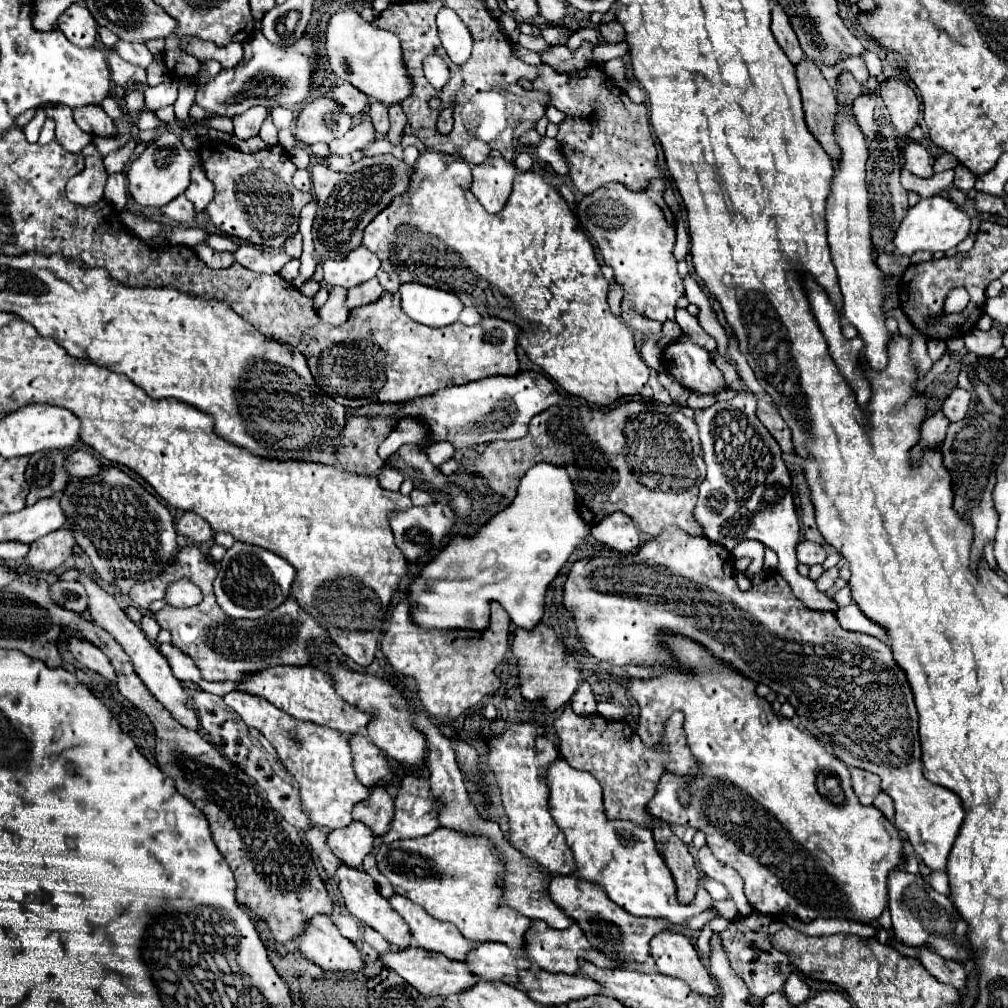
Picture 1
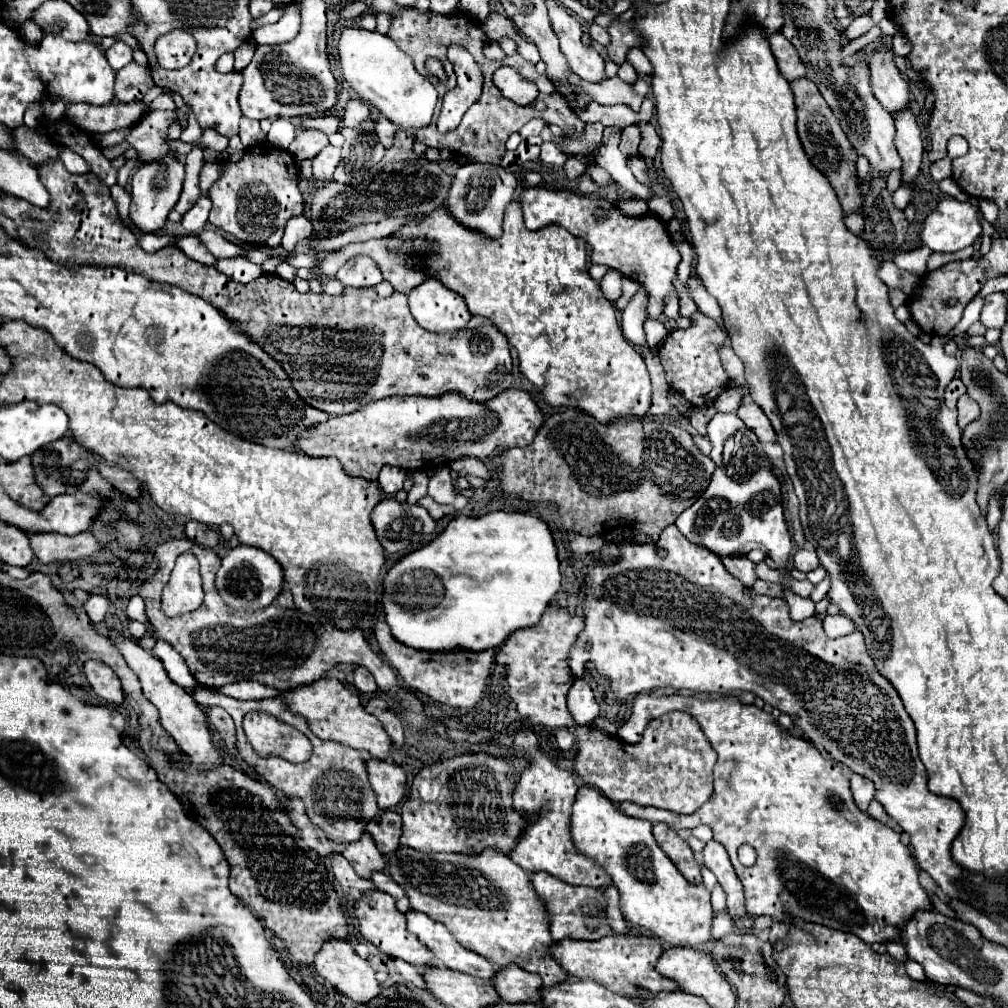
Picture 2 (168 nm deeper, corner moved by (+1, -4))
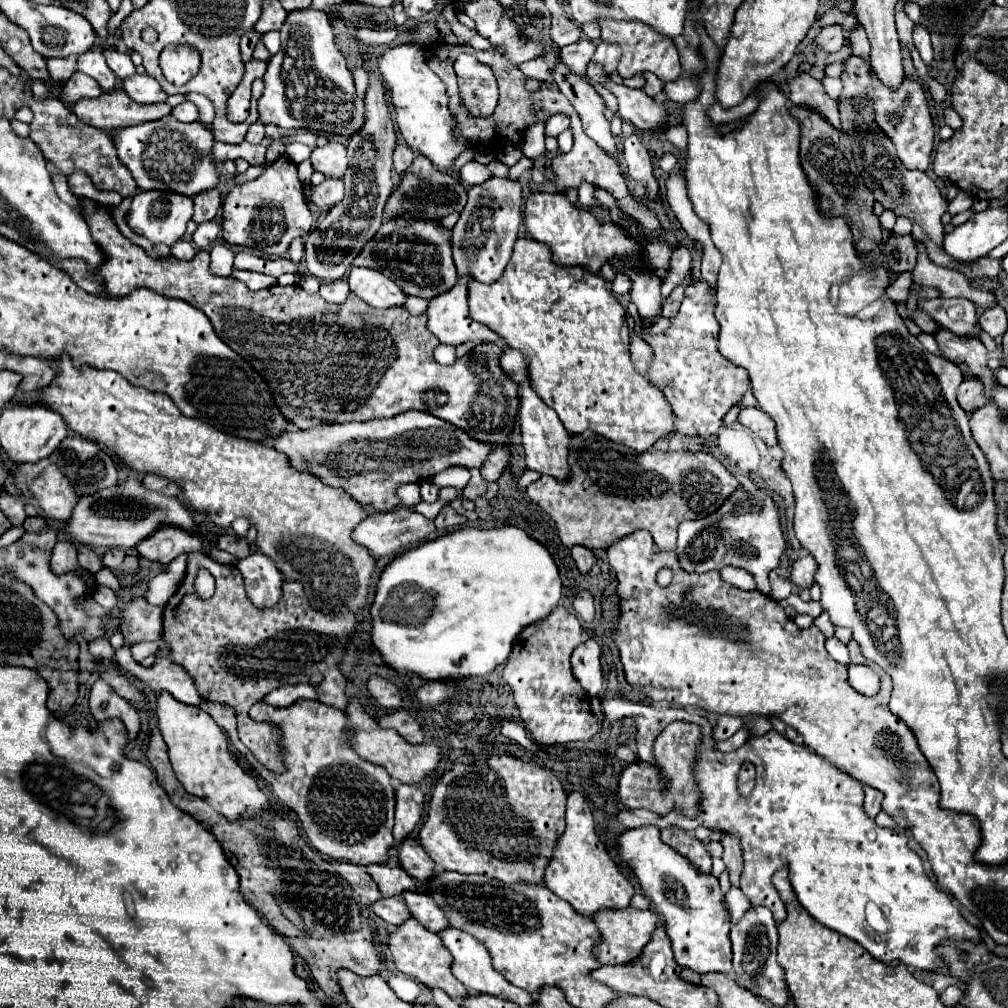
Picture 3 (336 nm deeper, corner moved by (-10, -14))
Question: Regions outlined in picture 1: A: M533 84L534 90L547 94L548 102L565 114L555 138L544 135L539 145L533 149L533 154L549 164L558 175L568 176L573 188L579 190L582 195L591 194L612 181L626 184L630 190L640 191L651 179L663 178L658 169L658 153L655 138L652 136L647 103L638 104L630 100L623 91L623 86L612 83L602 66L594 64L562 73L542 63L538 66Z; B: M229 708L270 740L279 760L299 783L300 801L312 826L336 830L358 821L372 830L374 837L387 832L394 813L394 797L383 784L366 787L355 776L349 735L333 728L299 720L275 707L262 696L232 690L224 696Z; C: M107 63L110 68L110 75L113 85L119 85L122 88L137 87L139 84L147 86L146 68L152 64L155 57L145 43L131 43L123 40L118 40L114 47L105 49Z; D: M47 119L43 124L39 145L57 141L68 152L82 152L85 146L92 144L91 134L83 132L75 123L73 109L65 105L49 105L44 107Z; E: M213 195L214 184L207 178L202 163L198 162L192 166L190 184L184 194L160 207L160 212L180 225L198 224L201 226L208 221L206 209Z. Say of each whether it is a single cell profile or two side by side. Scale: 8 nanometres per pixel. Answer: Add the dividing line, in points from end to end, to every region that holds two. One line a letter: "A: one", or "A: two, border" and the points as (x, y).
A: two, border (555, 138), (568, 168), (568, 175)
B: two, border (368, 787), (365, 799), (361, 803), (356, 804), (351, 810), (351, 817), (354, 820)
C: two, border (113, 47), (124, 59), (145, 69)
D: two, border (47, 118), (49, 117), (54, 122), (56, 140)
E: two, border (184, 194), (197, 210), (205, 211)

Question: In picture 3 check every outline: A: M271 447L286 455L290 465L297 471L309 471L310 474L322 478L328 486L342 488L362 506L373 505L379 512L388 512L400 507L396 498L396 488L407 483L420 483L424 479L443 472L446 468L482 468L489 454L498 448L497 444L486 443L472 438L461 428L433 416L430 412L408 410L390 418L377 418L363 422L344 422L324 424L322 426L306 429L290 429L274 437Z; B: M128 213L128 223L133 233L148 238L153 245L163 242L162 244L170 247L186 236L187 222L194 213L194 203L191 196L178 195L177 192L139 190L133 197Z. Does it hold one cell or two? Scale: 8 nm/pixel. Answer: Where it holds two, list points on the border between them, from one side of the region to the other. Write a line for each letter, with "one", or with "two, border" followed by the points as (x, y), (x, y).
A: one
B: one

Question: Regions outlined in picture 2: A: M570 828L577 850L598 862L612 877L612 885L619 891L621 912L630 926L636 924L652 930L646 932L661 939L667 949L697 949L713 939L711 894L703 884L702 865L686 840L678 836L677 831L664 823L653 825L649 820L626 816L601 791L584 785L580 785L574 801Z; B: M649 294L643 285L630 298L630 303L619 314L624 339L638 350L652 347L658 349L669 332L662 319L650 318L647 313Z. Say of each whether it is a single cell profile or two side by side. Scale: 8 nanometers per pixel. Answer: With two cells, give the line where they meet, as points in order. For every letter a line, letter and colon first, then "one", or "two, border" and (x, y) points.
A: two, border (653, 825), (652, 834), (657, 845), (690, 881), (702, 883)
B: two, border (648, 316), (643, 321), (642, 327), (646, 343), (649, 346)

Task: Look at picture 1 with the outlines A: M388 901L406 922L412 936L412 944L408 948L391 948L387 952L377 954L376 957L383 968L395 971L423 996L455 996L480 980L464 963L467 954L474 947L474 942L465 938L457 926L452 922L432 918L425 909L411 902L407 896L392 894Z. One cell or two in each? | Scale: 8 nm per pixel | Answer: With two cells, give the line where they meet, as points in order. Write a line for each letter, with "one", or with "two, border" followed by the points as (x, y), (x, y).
A: two, border (412, 944), (432, 951), (438, 951), (451, 959), (463, 961)

